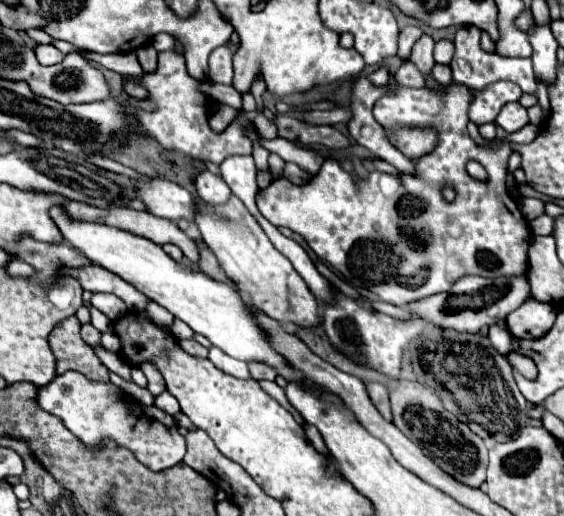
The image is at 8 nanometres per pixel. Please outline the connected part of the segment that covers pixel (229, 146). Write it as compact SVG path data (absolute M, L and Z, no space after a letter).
M173 50L159 52L157 72L143 74L141 78L135 78L135 82L143 84L149 90L149 100L153 104L157 104L155 112L145 112L145 110L135 108L137 118L139 118L141 126L145 128L145 132L151 138L155 138L161 146L165 146L167 150L179 150L183 154L189 154L195 160L203 160L203 162L211 160L215 164L221 164L227 156L233 156L233 154L251 154L251 140L245 134L245 130L247 130L247 126L251 126L251 122L247 118L243 118L241 114L229 124L229 128L223 134L215 134L209 128L207 96L197 90L199 82L187 74L185 58L181 54L177 54Z

